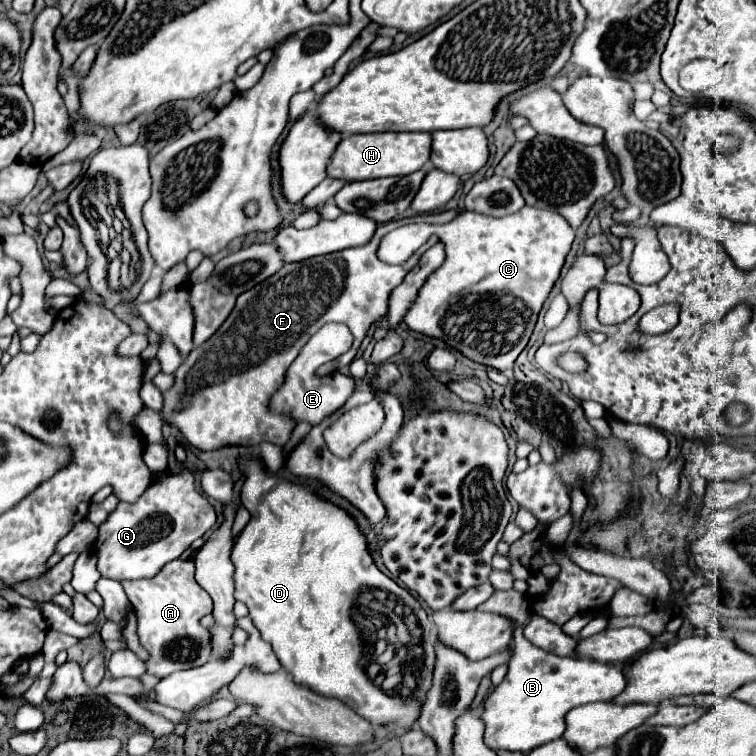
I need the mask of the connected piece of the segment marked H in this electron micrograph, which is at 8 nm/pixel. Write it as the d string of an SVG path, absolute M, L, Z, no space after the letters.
M369 133L343 137L337 145L327 173L345 181L363 181L391 175L409 175L425 169L431 155L431 133Z

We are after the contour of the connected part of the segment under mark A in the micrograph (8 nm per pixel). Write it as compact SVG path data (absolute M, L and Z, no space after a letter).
M175 559L163 567L155 579L125 580L121 585L139 617L137 635L149 651L147 673L167 677L181 669L193 669L213 657L211 633L201 627L201 619L213 611L211 597L195 583L193 561Z

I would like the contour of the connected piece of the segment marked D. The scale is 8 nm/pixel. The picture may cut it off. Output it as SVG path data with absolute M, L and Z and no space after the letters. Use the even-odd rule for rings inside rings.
M241 455L239 471L245 477L239 499L251 513L251 521L237 537L231 553L235 565L235 599L247 605L253 625L273 647L283 669L291 673L295 683L307 685L323 697L335 697L351 705L373 725L393 723L411 727L417 721L419 703L423 703L423 695L431 687L431 669L425 667L435 663L431 643L433 623L421 603L377 569L369 555L365 535L345 509L329 503L305 483L291 483L271 475L263 459L255 455ZM361 587L379 587L397 595L419 619L425 659L409 705L407 699L389 697L377 689L361 667L363 640L351 619L351 609Z

